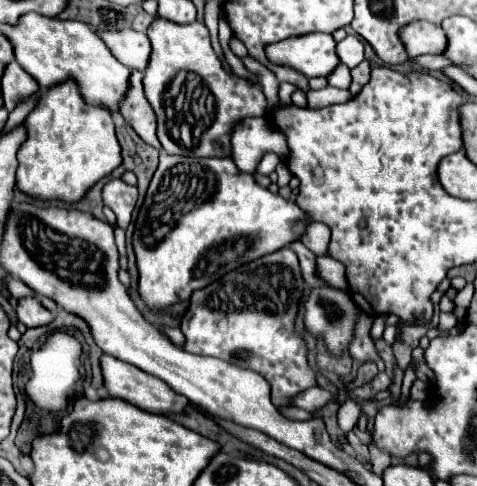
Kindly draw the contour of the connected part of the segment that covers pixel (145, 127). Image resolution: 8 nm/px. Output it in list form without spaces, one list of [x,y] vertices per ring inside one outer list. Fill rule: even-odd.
[[[132,70],[130,74],[130,88],[120,100],[120,114],[146,144],[160,150],[160,142],[156,138],[156,116],[142,92],[142,72],[140,70]]]

